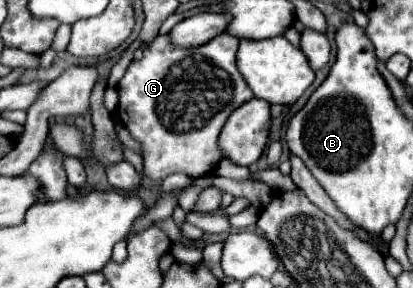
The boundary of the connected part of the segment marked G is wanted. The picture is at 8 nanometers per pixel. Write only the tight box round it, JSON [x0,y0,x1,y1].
[117,33,253,181]

